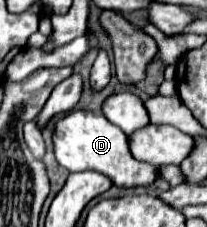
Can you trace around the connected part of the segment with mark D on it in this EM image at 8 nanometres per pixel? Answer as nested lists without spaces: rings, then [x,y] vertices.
[[[73,110],[61,118],[53,134],[57,162],[69,172],[99,172],[105,174],[117,188],[139,188],[151,186],[159,178],[159,168],[133,158],[129,148],[129,136],[113,126],[103,114],[89,110]]]

